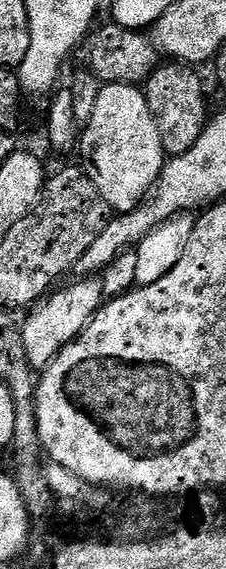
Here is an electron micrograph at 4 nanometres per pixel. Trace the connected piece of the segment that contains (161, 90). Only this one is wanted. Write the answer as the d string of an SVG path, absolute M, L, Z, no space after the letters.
M167 61L156 67L145 84L147 104L157 121L161 145L168 156L178 157L189 153L201 137L209 122L207 95L203 92L203 79L194 66L182 61Z

